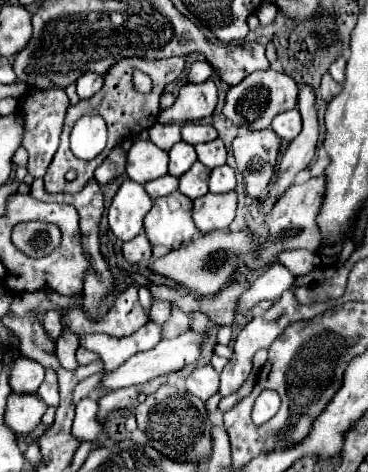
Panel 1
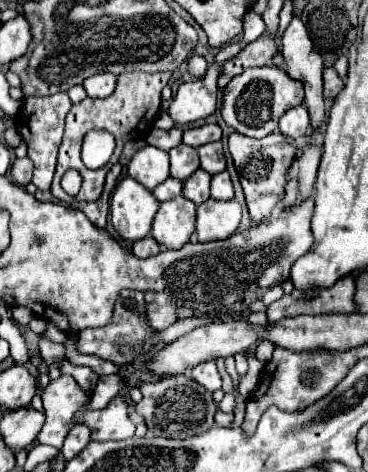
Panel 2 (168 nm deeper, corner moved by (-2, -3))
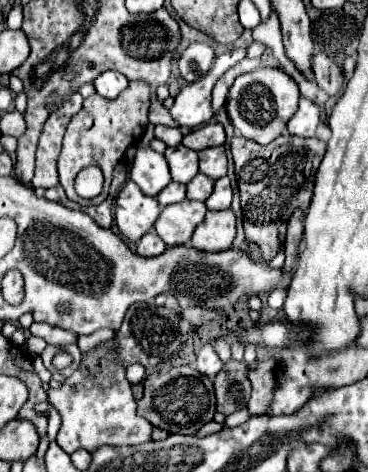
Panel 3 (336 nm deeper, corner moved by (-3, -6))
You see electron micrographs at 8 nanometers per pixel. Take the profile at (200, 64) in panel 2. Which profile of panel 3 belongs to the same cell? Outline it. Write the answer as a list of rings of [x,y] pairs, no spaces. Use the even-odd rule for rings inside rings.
[[[190,43],[178,57],[182,79],[188,83],[202,79],[210,71],[214,57],[214,49],[208,43]]]

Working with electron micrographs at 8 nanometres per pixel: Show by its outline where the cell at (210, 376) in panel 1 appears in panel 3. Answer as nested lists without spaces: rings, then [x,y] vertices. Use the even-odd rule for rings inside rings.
[[[208,343],[198,351],[198,371],[208,375],[210,379],[214,379],[214,375],[222,369],[222,361],[218,357],[218,353],[214,351],[214,347]]]

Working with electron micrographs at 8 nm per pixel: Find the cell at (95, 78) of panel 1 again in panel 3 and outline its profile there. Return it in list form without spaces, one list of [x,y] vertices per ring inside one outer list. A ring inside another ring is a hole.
[[[104,71],[100,77],[94,79],[96,93],[106,99],[116,99],[128,87],[128,83],[130,81],[118,71]]]

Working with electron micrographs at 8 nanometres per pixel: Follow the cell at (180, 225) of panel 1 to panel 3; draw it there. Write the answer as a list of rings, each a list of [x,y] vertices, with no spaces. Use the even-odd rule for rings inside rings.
[[[188,199],[176,205],[164,207],[160,213],[160,219],[154,223],[156,233],[168,247],[184,245],[190,241],[196,225],[202,223],[206,211],[208,209],[204,203],[188,201]]]

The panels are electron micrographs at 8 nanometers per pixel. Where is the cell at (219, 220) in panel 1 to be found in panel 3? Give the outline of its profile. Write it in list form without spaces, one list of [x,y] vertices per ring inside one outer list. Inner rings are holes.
[[[230,209],[208,211],[204,221],[196,227],[192,235],[192,247],[198,251],[218,253],[230,249],[236,237],[236,217]]]

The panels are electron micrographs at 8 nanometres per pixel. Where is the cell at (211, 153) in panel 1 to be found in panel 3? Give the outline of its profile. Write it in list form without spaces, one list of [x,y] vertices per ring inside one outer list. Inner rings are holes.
[[[224,145],[220,147],[208,147],[208,149],[202,149],[200,153],[200,171],[204,175],[208,175],[210,179],[220,179],[226,175],[226,151],[224,151]]]

